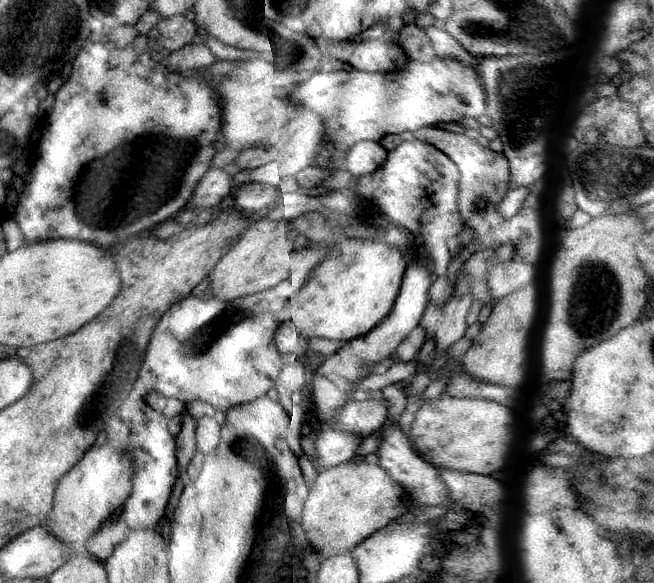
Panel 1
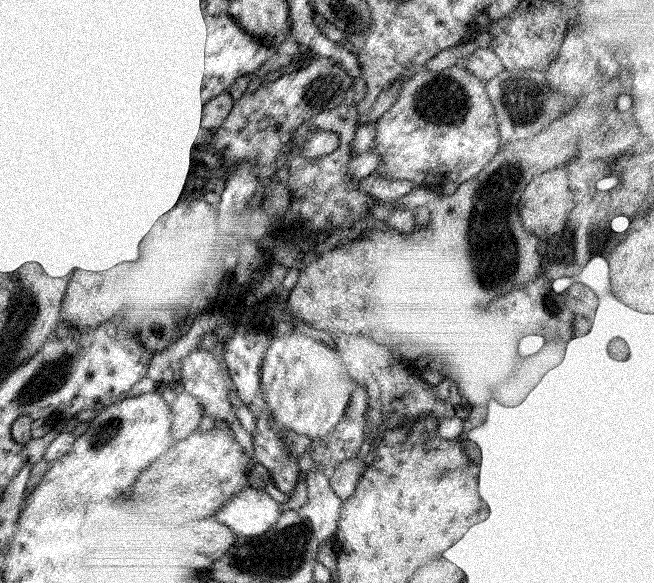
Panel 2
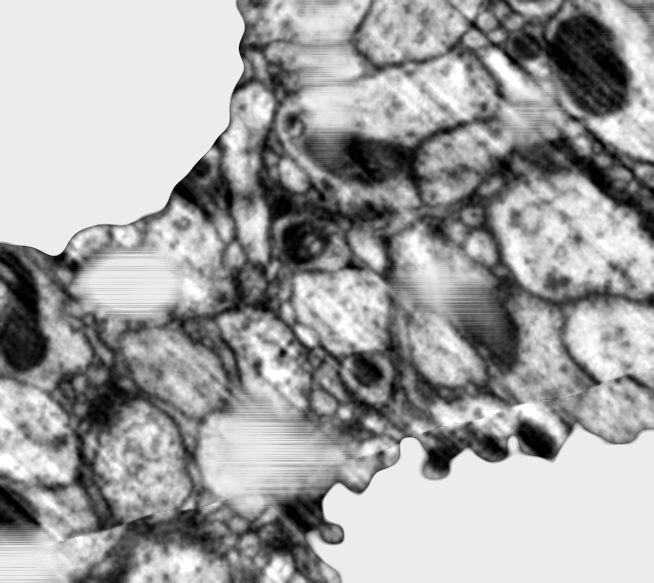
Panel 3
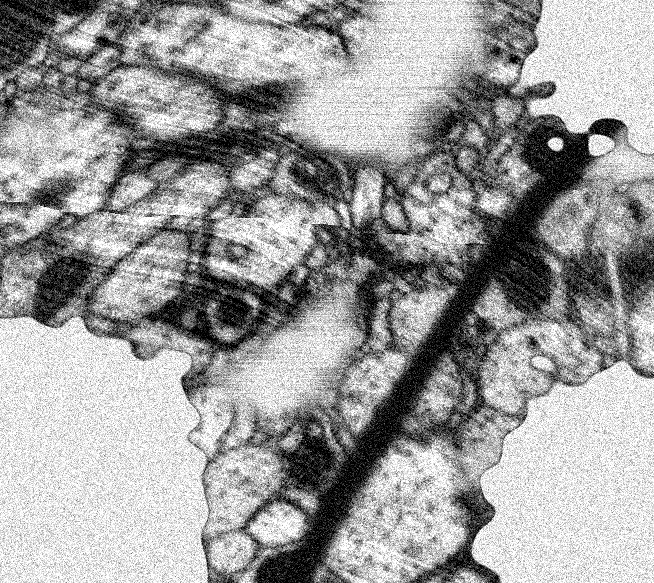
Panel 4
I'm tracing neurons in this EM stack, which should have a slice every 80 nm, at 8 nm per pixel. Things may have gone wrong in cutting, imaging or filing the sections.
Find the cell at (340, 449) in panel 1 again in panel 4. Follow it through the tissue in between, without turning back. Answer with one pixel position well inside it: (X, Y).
(241, 428)

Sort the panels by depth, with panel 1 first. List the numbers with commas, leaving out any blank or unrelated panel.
1, 2, 4, 3

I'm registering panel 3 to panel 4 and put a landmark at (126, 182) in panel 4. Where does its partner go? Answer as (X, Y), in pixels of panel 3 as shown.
(476, 236)

